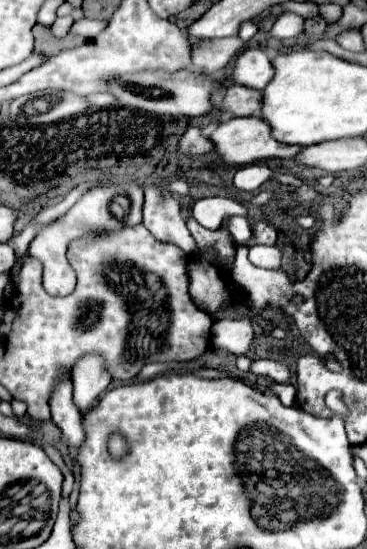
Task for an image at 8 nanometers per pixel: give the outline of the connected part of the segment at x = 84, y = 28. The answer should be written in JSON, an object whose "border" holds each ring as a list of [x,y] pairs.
{"border":[[[82,19],[82,21],[76,21],[70,31],[72,31],[72,33],[78,33],[78,35],[82,35],[82,37],[86,37],[86,39],[94,39],[106,25],[108,25],[108,21]]]}

